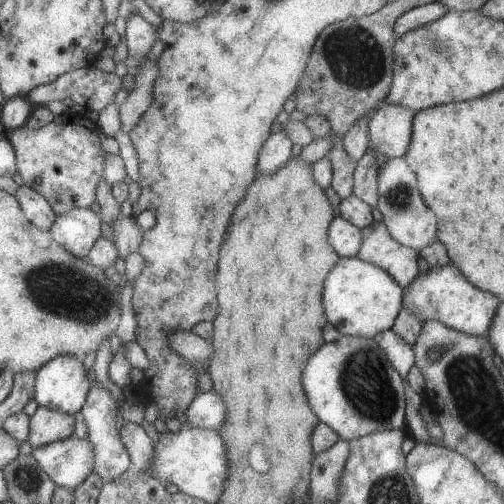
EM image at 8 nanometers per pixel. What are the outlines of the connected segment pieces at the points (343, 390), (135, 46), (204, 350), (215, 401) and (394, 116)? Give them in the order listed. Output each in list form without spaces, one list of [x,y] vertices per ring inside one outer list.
[[[341,335],[333,342],[323,344],[313,356],[307,358],[301,370],[301,388],[313,414],[329,426],[339,439],[348,441],[383,430],[401,428],[406,421],[403,379],[373,339]]]
[[[133,12],[130,18],[126,18],[125,42],[127,56],[145,57],[149,54],[150,48],[158,39],[157,31],[137,12]]]
[[[173,330],[168,335],[169,348],[186,358],[191,363],[201,362],[203,366],[208,366],[213,354],[210,341],[203,340],[193,331]]]
[[[208,390],[198,392],[186,406],[184,414],[190,426],[217,431],[225,418],[225,406],[215,392]]]
[[[385,104],[375,110],[367,122],[368,146],[385,158],[403,157],[411,138],[412,110],[397,104]]]

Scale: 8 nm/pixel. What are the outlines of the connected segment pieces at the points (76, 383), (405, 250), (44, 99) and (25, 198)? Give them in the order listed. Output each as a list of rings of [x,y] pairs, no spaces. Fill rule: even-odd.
[[[59,354],[35,371],[33,400],[63,414],[79,414],[90,383],[82,361],[71,354]]]
[[[382,221],[360,229],[361,244],[356,257],[385,270],[401,288],[410,286],[417,276],[418,251],[391,238]]]
[[[93,66],[92,68],[75,69],[66,72],[58,76],[53,82],[39,85],[28,92],[27,98],[33,106],[46,105],[51,101],[73,100],[74,104],[85,106],[85,109],[89,111],[99,112],[107,104],[113,102],[115,94],[119,90],[123,90],[121,78],[113,72],[106,73]]]
[[[19,185],[14,197],[25,218],[33,226],[44,231],[50,230],[51,224],[55,222],[56,214],[40,194],[37,194],[31,188],[27,188],[27,186]]]

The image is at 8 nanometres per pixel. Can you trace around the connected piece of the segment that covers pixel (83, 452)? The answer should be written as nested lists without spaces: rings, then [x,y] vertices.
[[[71,436],[37,446],[30,453],[57,487],[74,490],[93,470],[93,448],[87,439]]]

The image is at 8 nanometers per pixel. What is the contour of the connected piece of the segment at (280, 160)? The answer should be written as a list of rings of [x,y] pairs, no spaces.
[[[284,129],[279,132],[270,133],[269,138],[265,140],[259,152],[257,160],[257,170],[265,174],[273,174],[281,166],[287,164],[287,160],[293,156],[291,154],[292,142],[287,138]]]

